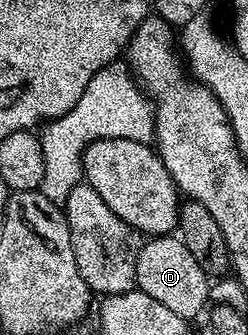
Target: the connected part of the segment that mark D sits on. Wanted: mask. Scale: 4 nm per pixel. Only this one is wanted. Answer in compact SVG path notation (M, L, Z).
M149 236L141 244L136 268L136 288L150 295L150 299L158 299L158 303L174 311L174 315L193 319L200 312L203 314L210 301L209 284L210 274L201 267L198 259L194 259L194 255L190 255L190 251L186 251L186 243L182 243L179 236Z

